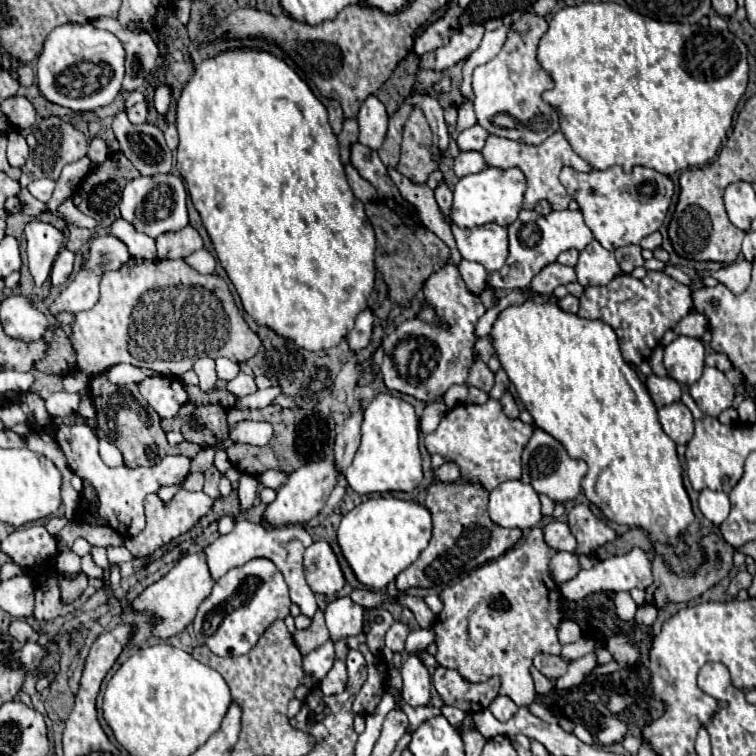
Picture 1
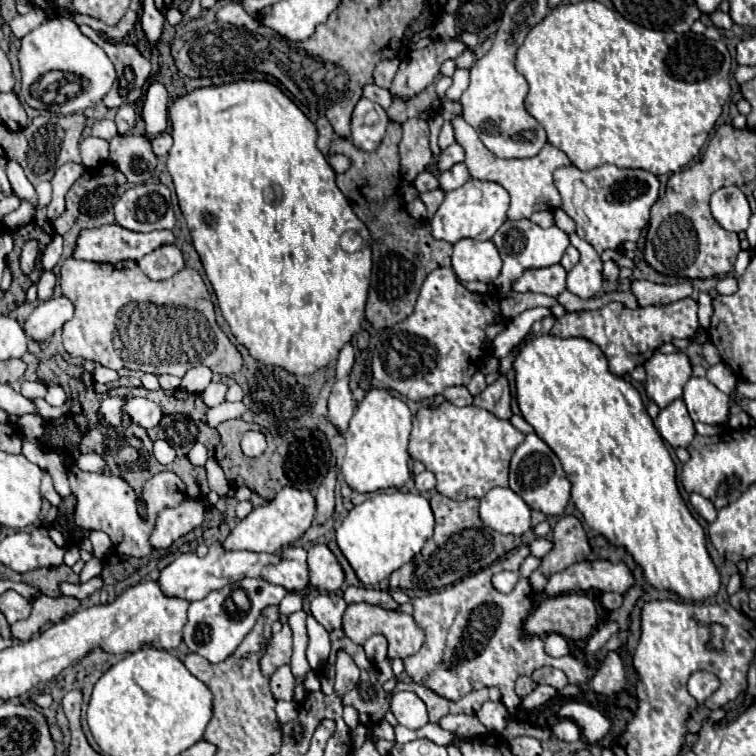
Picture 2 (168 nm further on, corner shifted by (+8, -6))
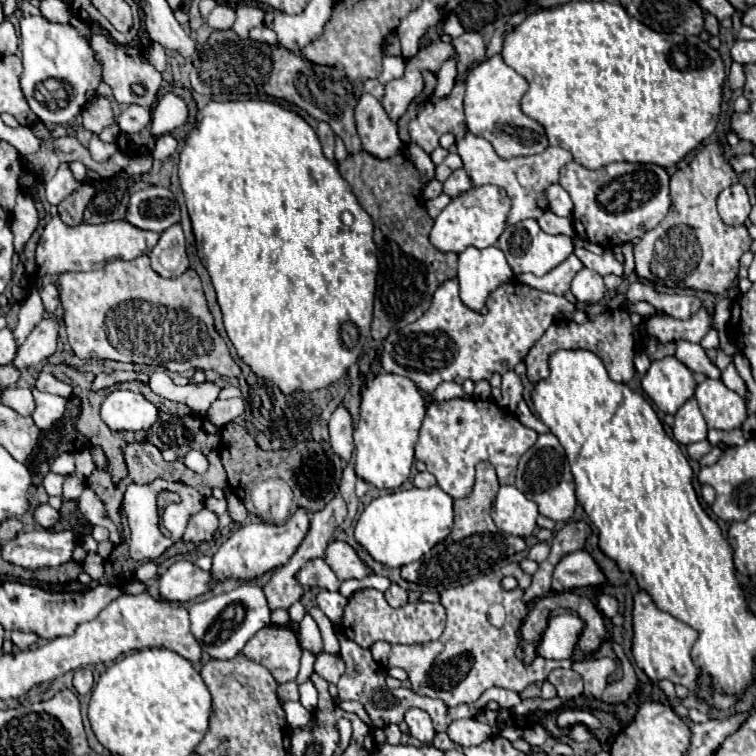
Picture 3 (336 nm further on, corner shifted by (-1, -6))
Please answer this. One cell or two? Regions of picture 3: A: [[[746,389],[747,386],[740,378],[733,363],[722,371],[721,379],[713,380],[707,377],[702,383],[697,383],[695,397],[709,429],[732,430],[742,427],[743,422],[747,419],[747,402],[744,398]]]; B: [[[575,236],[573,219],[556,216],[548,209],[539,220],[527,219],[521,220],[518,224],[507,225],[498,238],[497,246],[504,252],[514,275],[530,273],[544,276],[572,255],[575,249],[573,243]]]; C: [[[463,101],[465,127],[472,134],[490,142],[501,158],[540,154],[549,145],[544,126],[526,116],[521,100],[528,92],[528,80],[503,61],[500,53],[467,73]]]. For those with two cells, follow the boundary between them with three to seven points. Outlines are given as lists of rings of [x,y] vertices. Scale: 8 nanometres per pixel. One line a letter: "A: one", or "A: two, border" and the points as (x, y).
A: two, border (721, 378), (728, 387), (743, 398)
B: two, border (537, 220), (537, 223), (547, 233), (564, 233), (572, 237)
C: one

